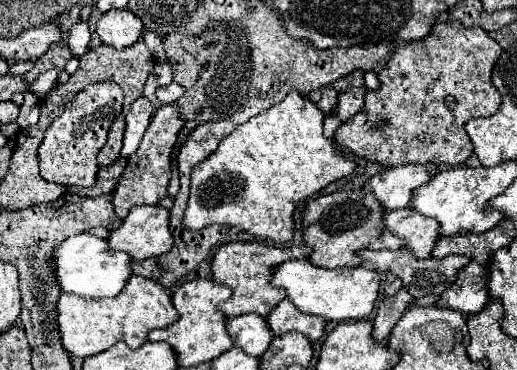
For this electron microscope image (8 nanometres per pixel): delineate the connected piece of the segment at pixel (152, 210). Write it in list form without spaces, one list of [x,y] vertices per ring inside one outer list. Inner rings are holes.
[[[159,205],[131,207],[123,225],[111,231],[107,243],[117,251],[127,251],[135,261],[171,251],[173,235],[169,231],[169,211]]]

